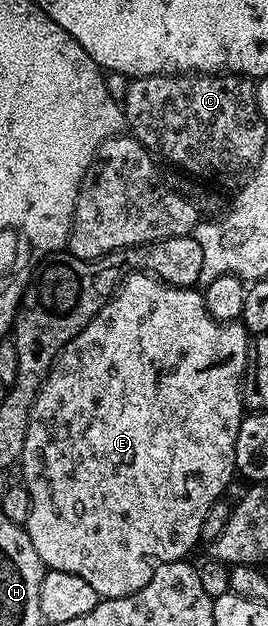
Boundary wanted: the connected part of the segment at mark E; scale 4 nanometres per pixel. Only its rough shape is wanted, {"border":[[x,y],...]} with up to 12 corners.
{"border":[[128,274],[19,462],[46,570],[126,597],[235,477],[251,337]]}

